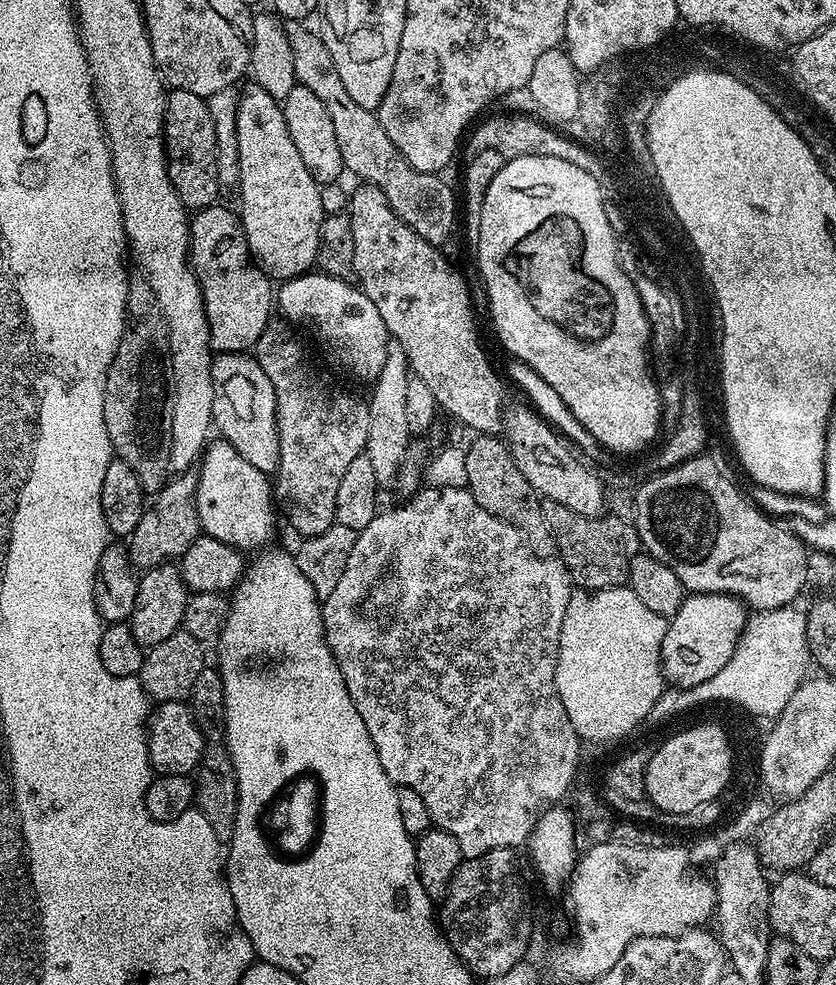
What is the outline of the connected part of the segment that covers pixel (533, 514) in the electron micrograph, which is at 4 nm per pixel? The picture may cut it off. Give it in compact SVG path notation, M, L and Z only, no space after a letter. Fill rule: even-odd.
M480 434L475 439L472 445L467 445L465 458L469 479L467 487L478 502L478 506L510 522L510 526L520 531L522 538L534 554L555 557L556 542L551 526L542 514L541 497L537 496L530 482L526 482L522 470L514 466L514 458L510 454L507 443L496 434Z

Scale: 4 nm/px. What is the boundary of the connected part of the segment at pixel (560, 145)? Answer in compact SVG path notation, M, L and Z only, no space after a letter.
M528 114L519 115L492 116L485 124L477 123L467 137L467 140L469 139L468 149L466 150L467 155L473 156L474 154L479 154L482 150L498 150L498 154L502 154L506 158L513 156L549 156L550 158L562 158L562 162L571 162L573 166L578 166L578 170L586 170L586 174L590 174L590 178L599 181L605 179L605 165L601 157L591 147L588 147L589 149L583 148L578 141L571 140L570 137L563 136L560 132L555 132L552 129L555 127L549 126L543 119L533 118Z

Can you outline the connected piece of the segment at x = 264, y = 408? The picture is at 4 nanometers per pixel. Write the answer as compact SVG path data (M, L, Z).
M221 352L213 355L214 410L212 422L217 432L227 440L250 466L272 474L280 467L280 426L274 398L274 386L266 378L266 370L248 352Z

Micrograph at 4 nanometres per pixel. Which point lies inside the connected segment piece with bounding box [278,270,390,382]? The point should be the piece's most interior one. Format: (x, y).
(338, 310)

